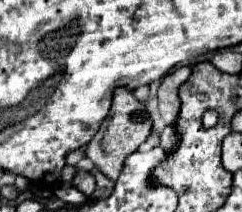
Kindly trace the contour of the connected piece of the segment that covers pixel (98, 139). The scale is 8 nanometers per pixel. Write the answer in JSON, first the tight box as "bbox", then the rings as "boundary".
{"bbox":[86,87,152,181],"boundary":[[[118,87],[118,89],[114,89],[114,95],[112,95],[110,115],[102,121],[102,125],[100,125],[98,133],[94,135],[94,139],[90,141],[90,145],[86,145],[86,157],[110,181],[116,181],[120,175],[120,169],[124,165],[124,159],[130,153],[134,153],[142,141],[148,139],[150,127],[152,127],[152,121],[150,121],[148,113],[144,111],[144,103],[134,99],[132,91],[128,91],[126,87]]]}

